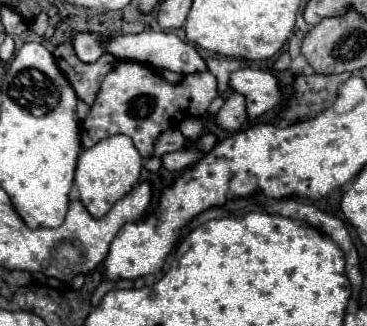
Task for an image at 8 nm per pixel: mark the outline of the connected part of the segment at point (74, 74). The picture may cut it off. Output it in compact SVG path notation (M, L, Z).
M68 40L54 48L54 58L56 58L60 72L66 76L66 80L76 90L78 98L84 100L86 104L94 102L94 98L100 90L102 78L118 62L118 58L114 58L114 54L102 54L96 62L82 62L74 54L74 46L70 46Z

